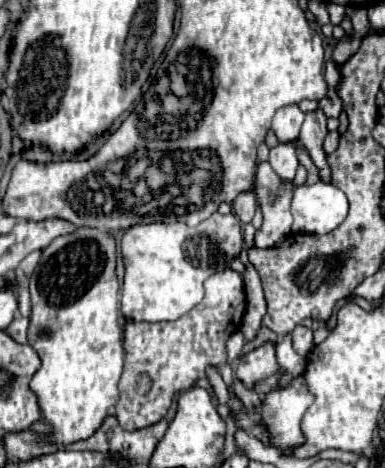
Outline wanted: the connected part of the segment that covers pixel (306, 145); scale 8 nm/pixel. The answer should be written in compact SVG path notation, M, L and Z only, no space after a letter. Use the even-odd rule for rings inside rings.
M321 110L307 112L305 122L301 126L301 134L299 134L299 146L315 162L321 180L329 182L331 170L329 170L329 164L327 164L327 154L323 152L325 136L327 136L327 116Z

